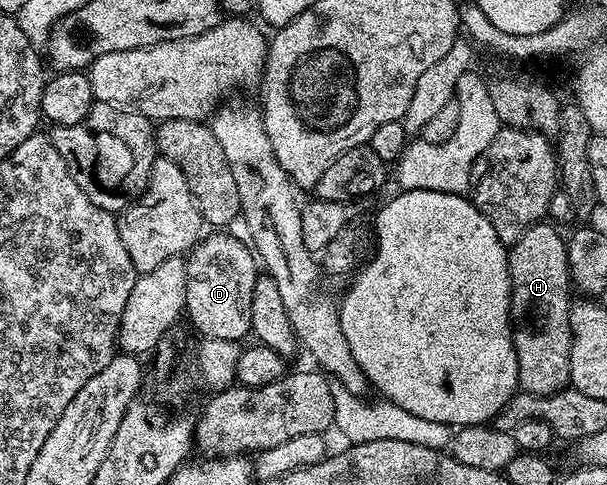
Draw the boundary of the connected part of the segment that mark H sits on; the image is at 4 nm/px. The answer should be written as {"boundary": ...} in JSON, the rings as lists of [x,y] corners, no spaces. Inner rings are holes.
{"boundary":[[[547,225],[529,227],[516,242],[510,243],[507,255],[511,277],[511,339],[517,352],[519,390],[528,394],[556,394],[558,390],[568,389],[571,380],[571,269],[564,235],[559,235],[554,225]]]}

